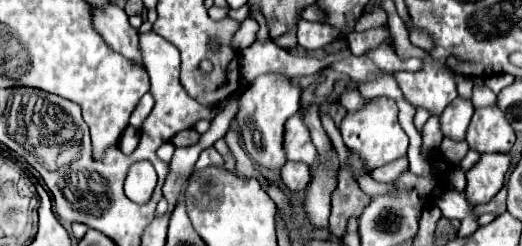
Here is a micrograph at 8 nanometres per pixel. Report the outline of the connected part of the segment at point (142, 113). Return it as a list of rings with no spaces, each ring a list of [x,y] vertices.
[[[146,93],[139,101],[138,105],[136,105],[136,111],[132,113],[132,119],[130,119],[130,125],[134,127],[134,129],[140,129],[142,127],[142,123],[150,114],[153,108],[153,104],[149,104],[149,93]]]

